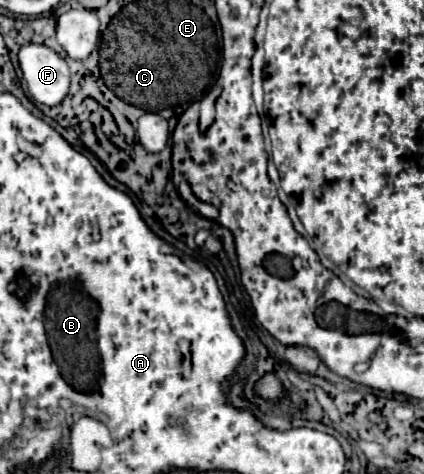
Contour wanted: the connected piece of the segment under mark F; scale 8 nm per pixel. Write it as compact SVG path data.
M26 44L18 52L22 76L36 102L56 106L64 100L70 86L66 60L44 44Z

